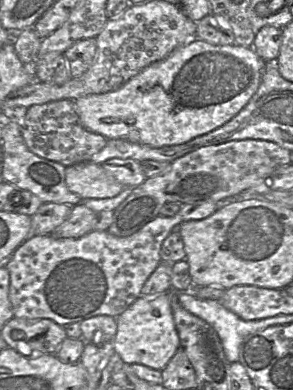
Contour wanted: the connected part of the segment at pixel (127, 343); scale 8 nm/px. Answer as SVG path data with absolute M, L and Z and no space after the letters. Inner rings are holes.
M170 292L139 296L116 318L117 332L113 338L116 354L127 364L141 364L162 371L180 348L175 327Z

